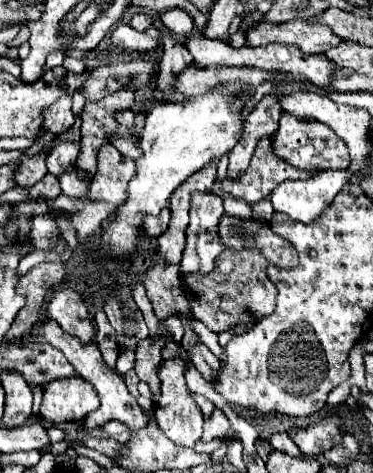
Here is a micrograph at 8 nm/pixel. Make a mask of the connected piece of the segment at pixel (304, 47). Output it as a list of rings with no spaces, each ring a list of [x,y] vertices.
[[[294,19],[282,25],[258,23],[256,27],[252,27],[252,31],[248,31],[246,39],[248,39],[246,45],[252,47],[268,45],[268,43],[296,45],[306,55],[324,53],[342,43],[342,39],[324,23],[308,23],[302,19]]]

